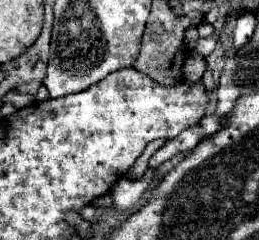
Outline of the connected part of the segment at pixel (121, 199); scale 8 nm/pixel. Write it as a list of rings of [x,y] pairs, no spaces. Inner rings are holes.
[[[147,169],[145,177],[143,177],[141,181],[129,181],[129,179],[123,177],[123,179],[113,187],[113,191],[111,191],[115,207],[121,209],[121,211],[125,211],[127,207],[131,207],[131,205],[143,195],[143,191],[149,187],[149,181],[151,181],[151,179],[153,179],[153,169]]]

